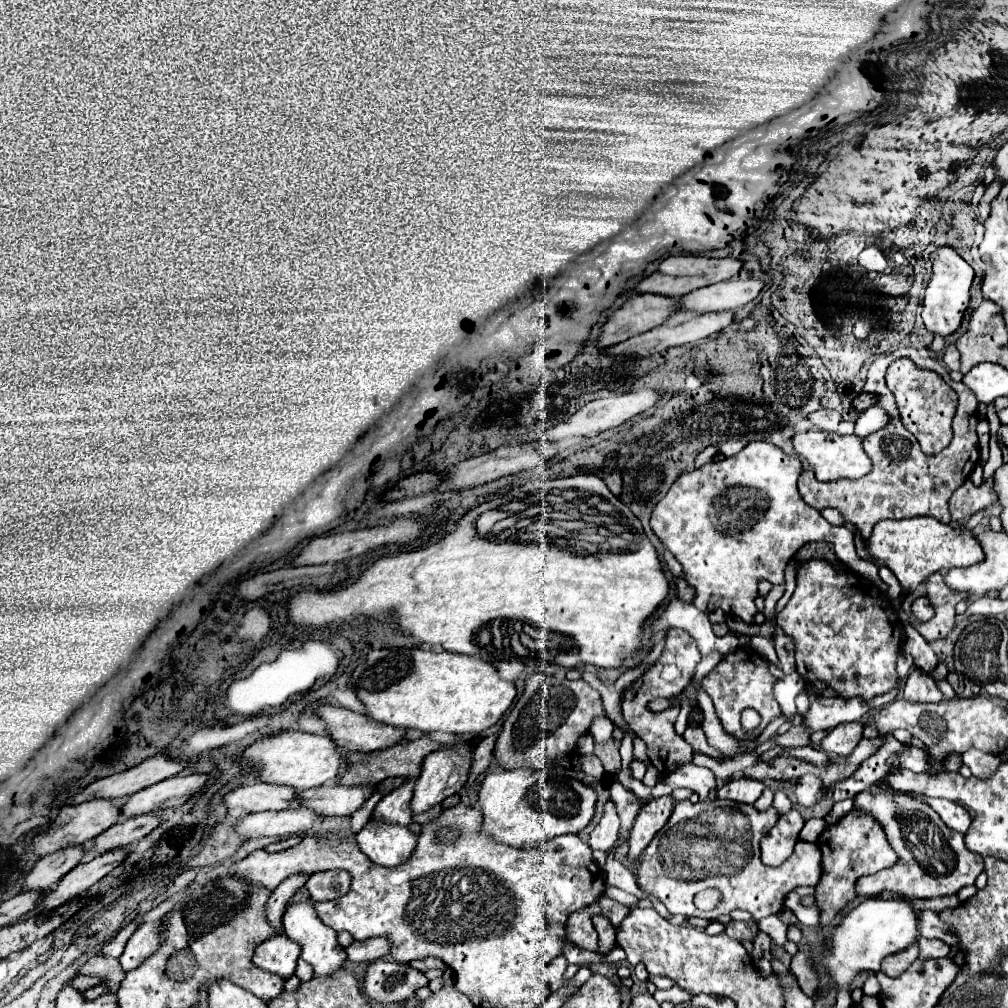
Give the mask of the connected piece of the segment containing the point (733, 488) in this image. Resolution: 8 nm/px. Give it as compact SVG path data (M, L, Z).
M754 440L754 442L750 442L740 454L736 454L736 456L732 456L732 458L724 458L724 460L718 462L712 460L701 468L696 468L696 470L688 472L686 478L680 476L680 478L672 484L672 488L668 490L668 494L658 502L658 506L656 506L654 512L652 512L650 526L652 526L654 534L660 538L660 542L662 542L662 544L676 556L676 560L684 566L686 582L696 588L694 606L696 606L698 610L702 610L702 612L714 612L716 608L720 608L720 610L724 610L726 614L730 612L730 614L734 614L734 616L740 616L746 624L754 624L754 616L758 614L758 608L756 608L756 604L754 604L754 600L758 598L758 584L760 584L762 580L768 580L770 584L784 584L784 566L786 566L786 562L805 544L809 542L820 542L820 540L832 542L834 548L836 548L836 556L838 556L842 562L846 562L852 570L856 570L856 572L862 574L864 578L872 580L874 584L880 580L880 578L878 578L878 568L876 568L874 564L870 564L870 562L860 560L860 558L856 556L856 552L852 550L852 548L854 548L854 544L852 544L852 532L850 532L846 526L840 526L840 528L838 528L838 526L828 524L828 522L824 520L824 516L822 516L818 510L814 510L812 506L804 504L804 500L800 498L800 492L798 492L798 488L796 488L798 476L800 476L800 458L784 454L778 446L774 446L774 444L770 444L770 442Z

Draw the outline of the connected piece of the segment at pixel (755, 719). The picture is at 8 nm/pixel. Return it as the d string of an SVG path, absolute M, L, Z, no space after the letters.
M744 710L742 712L742 728L744 730L754 730L758 724L760 724L758 712L752 712L752 710Z

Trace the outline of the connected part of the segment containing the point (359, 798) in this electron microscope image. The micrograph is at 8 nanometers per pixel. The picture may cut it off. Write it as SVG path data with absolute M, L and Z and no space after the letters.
M338 782L324 784L300 792L306 808L320 812L322 816L344 816L354 814L374 792L374 786L344 786Z

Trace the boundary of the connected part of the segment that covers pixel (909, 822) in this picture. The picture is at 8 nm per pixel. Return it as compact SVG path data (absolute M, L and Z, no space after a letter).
M886 780L860 792L854 804L868 808L884 824L888 840L898 852L898 864L894 868L880 870L878 874L864 876L856 882L858 896L868 898L880 892L896 892L910 900L952 896L958 894L960 888L972 886L978 874L984 870L984 858L966 848L964 834L950 830L926 802L918 802L904 796L904 792L892 790Z

